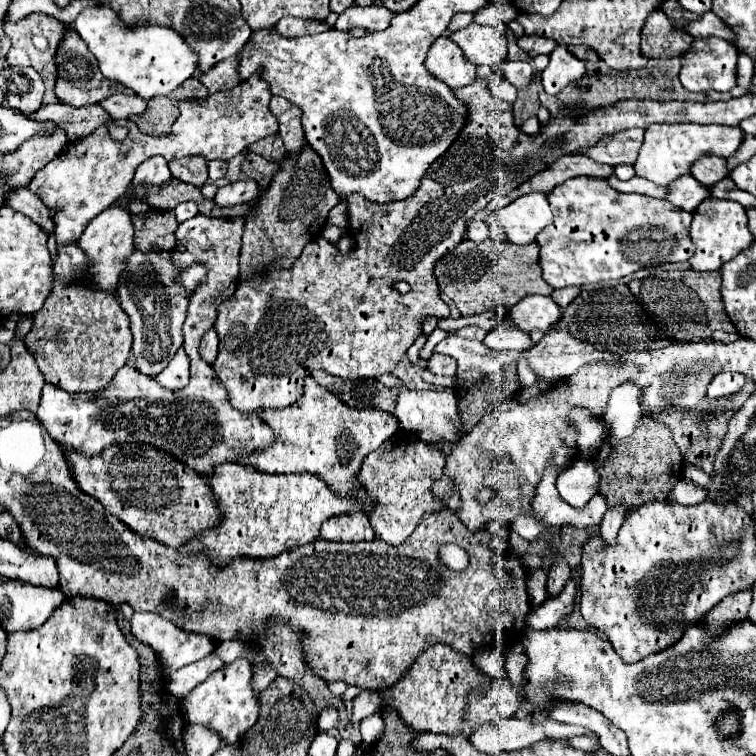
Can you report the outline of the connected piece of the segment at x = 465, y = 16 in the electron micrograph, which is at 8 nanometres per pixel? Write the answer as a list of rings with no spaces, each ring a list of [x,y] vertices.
[[[459,12],[459,14],[453,16],[453,20],[451,20],[451,24],[449,24],[449,30],[465,28],[465,26],[469,26],[471,22],[473,22],[473,14],[469,14],[469,12]]]

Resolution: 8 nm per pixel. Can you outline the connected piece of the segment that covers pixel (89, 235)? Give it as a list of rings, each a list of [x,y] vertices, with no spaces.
[[[127,190],[123,198],[117,200],[117,204],[109,206],[107,210],[103,210],[101,214],[97,214],[85,228],[81,240],[79,240],[79,246],[81,250],[85,252],[87,260],[89,260],[89,270],[87,270],[87,276],[91,280],[91,284],[95,284],[97,288],[101,290],[107,290],[107,292],[115,292],[115,286],[119,282],[119,274],[123,272],[125,268],[125,260],[131,256],[133,252],[133,234],[135,234],[135,226],[131,222],[131,210],[127,204],[135,202],[137,200],[137,194]]]

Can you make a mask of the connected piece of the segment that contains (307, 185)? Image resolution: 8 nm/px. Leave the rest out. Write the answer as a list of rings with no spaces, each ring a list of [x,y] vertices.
[[[305,144],[295,154],[287,154],[279,162],[279,170],[265,194],[257,198],[257,206],[253,206],[245,216],[239,278],[249,278],[255,270],[261,270],[271,260],[281,262],[283,266],[291,266],[291,262],[295,262],[301,254],[303,246],[321,236],[327,214],[337,204],[339,196],[329,184],[327,170],[319,154],[311,150],[309,144]]]

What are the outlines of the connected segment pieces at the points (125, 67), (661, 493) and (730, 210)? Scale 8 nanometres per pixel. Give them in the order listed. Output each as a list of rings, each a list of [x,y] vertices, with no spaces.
[[[93,6],[79,14],[73,22],[73,30],[83,38],[93,56],[99,62],[99,70],[105,78],[131,88],[137,96],[149,100],[159,94],[173,92],[179,84],[195,74],[195,54],[183,42],[183,38],[163,26],[125,28],[119,24],[115,12],[107,6]]]
[[[649,414],[639,420],[633,436],[617,440],[613,444],[607,444],[605,440],[595,452],[593,462],[597,472],[601,474],[599,488],[605,494],[607,504],[623,504],[629,508],[641,506],[651,500],[669,500],[669,492],[679,482],[683,470],[683,454],[677,448],[671,430]]]
[[[713,196],[705,198],[693,212],[691,240],[695,244],[695,254],[689,260],[691,268],[693,270],[719,270],[723,262],[731,260],[741,250],[749,248],[749,244],[753,242],[753,236],[747,228],[745,208],[733,200],[721,200]]]

